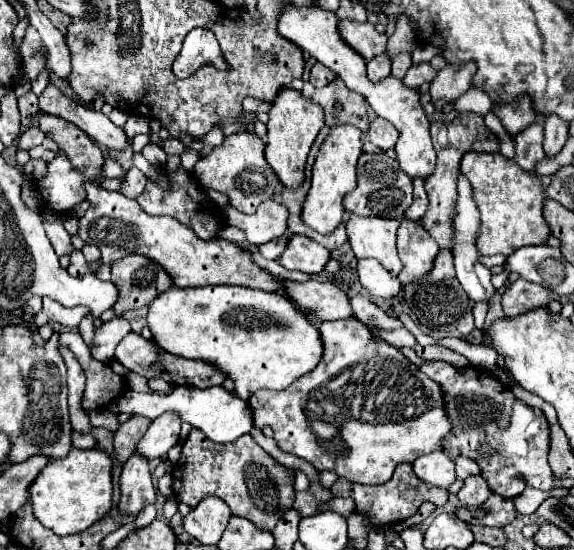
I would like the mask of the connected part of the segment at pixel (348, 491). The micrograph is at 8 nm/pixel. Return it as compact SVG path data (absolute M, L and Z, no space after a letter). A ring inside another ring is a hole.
M401 463L399 467L395 467L393 479L389 479L385 485L361 485L361 483L351 483L343 477L339 477L335 481L335 485L331 487L331 493L335 497L351 497L355 501L355 511L359 515L365 515L373 527L387 527L393 523L399 523L411 515L417 513L417 509L421 507L423 501L431 501L437 507L441 507L449 493L443 491L441 487L433 487L431 483L423 483L415 473L413 467L409 463Z

